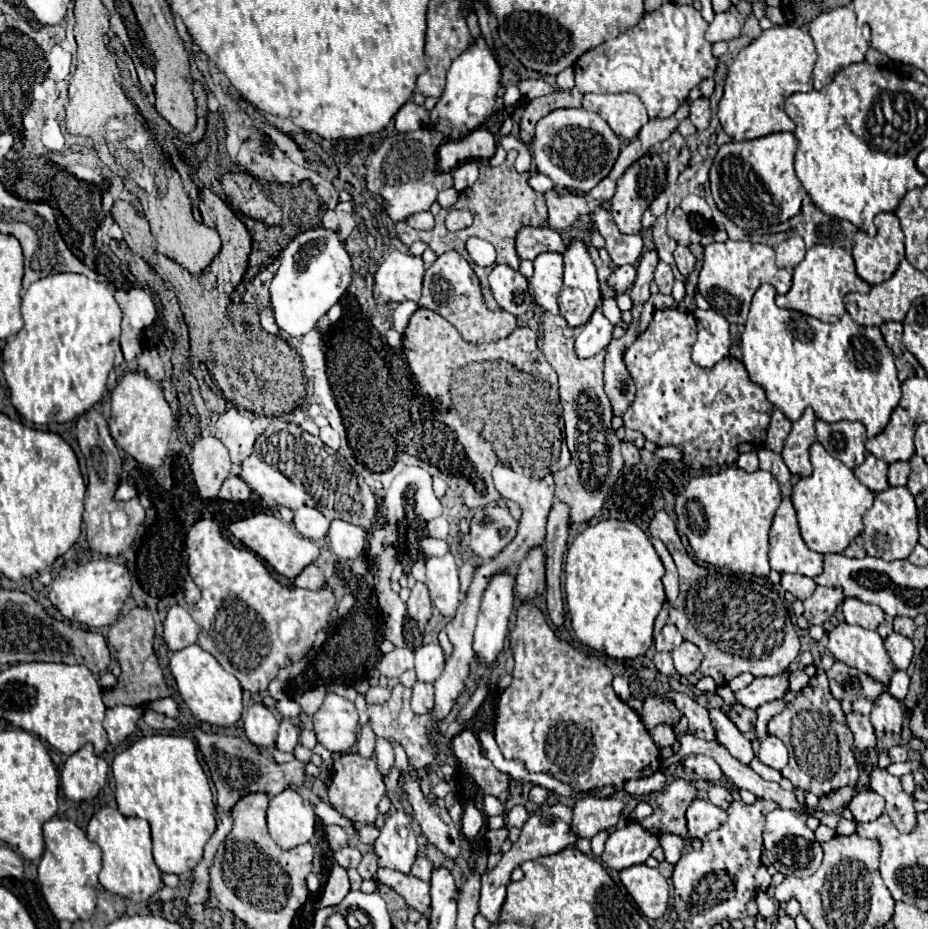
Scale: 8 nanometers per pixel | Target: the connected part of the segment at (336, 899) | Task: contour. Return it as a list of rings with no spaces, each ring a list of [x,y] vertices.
[[[334,865],[332,871],[330,871],[330,877],[324,885],[324,891],[322,891],[322,907],[330,907],[330,905],[338,905],[350,891],[350,883],[348,883],[348,875],[346,875],[346,869],[340,867],[340,865]]]

